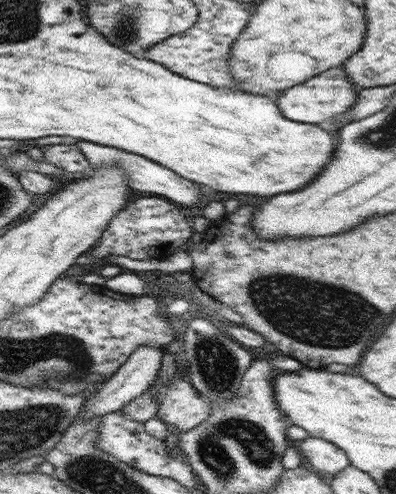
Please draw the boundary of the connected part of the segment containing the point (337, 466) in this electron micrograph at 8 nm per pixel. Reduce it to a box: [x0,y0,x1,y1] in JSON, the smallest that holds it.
[297,435,350,476]

